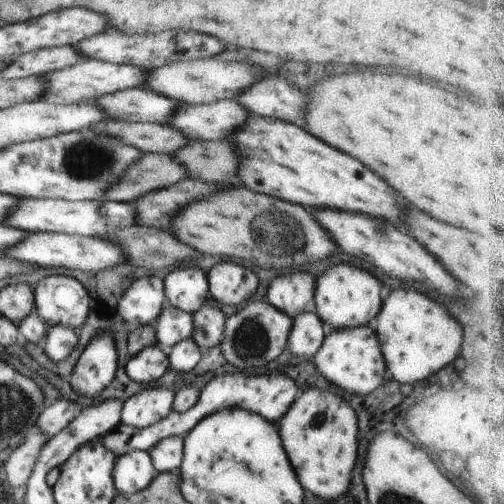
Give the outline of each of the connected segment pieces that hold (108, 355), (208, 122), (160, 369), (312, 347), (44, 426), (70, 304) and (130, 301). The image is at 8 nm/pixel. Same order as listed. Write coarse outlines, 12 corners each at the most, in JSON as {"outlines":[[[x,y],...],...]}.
{"outlines":[[[94,335],[77,360],[71,387],[90,399],[111,384],[117,346]],[[234,99],[178,105],[169,120],[190,140],[222,140],[246,120]],[[158,345],[129,357],[125,371],[145,387],[170,368],[168,353]],[[310,307],[293,318],[288,347],[315,356],[327,333]],[[60,397],[40,414],[38,431],[51,438],[64,430],[82,406]],[[42,278],[33,293],[48,327],[78,330],[95,306],[84,285]],[[136,279],[118,316],[129,330],[154,324],[165,303],[164,281]]]}

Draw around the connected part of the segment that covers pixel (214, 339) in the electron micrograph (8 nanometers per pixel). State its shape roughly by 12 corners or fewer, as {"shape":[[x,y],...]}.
{"shape":[[206,301],[192,316],[201,349],[222,342],[227,318]]}

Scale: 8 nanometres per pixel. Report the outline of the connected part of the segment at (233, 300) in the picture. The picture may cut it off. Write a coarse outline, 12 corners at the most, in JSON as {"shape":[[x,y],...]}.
{"shape":[[236,262],[207,272],[209,294],[236,306],[258,288],[256,274]]}

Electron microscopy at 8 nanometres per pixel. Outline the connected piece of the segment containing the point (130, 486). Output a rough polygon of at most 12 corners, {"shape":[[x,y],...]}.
{"shape":[[149,452],[116,457],[115,489],[144,490],[158,473]]}

